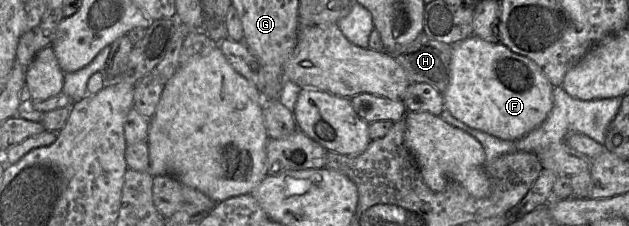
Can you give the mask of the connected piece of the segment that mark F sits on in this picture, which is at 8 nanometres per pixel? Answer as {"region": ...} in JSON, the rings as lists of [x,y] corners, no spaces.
{"region":[[[471,35],[453,46],[450,83],[442,94],[444,107],[467,126],[503,140],[517,140],[538,127],[553,106],[553,86],[530,59],[511,51],[501,43],[492,43]]]}

